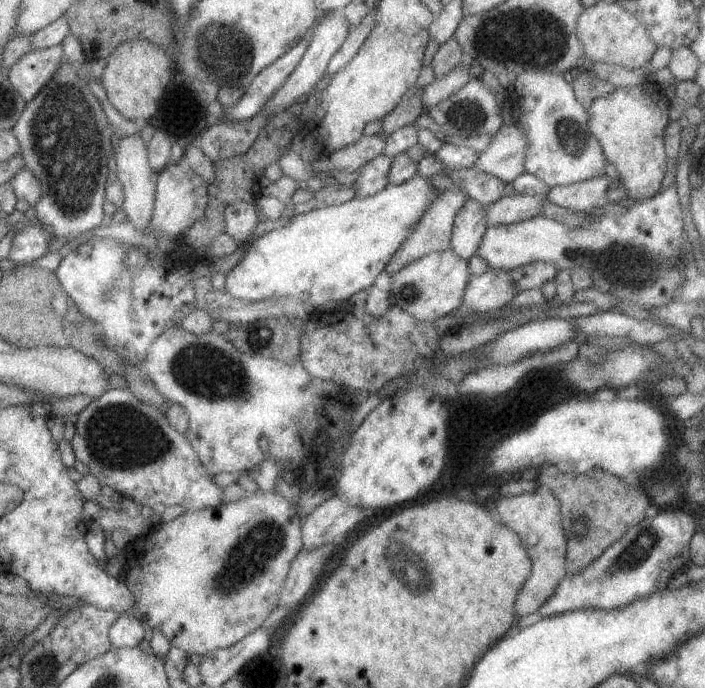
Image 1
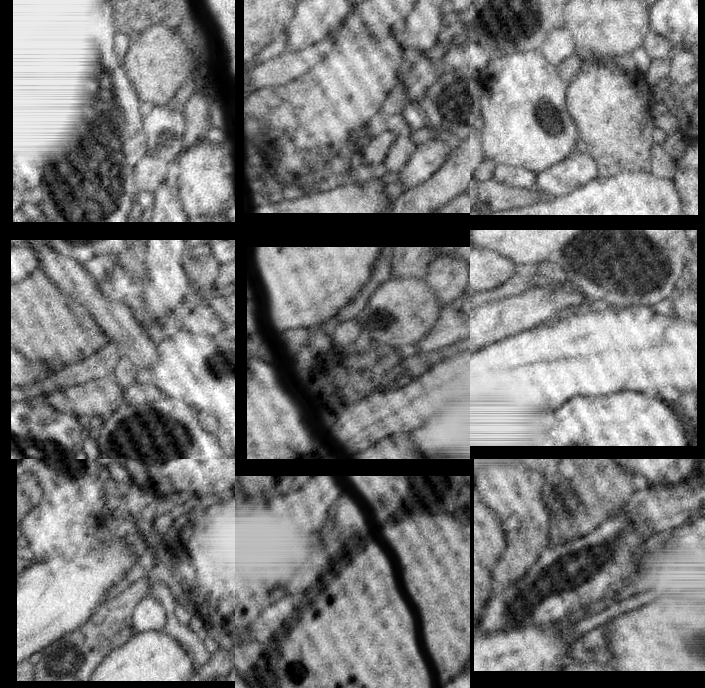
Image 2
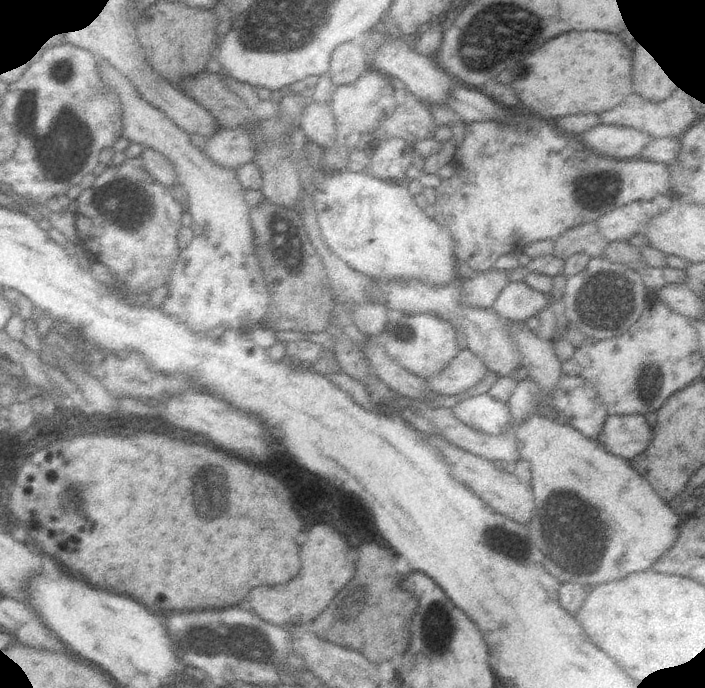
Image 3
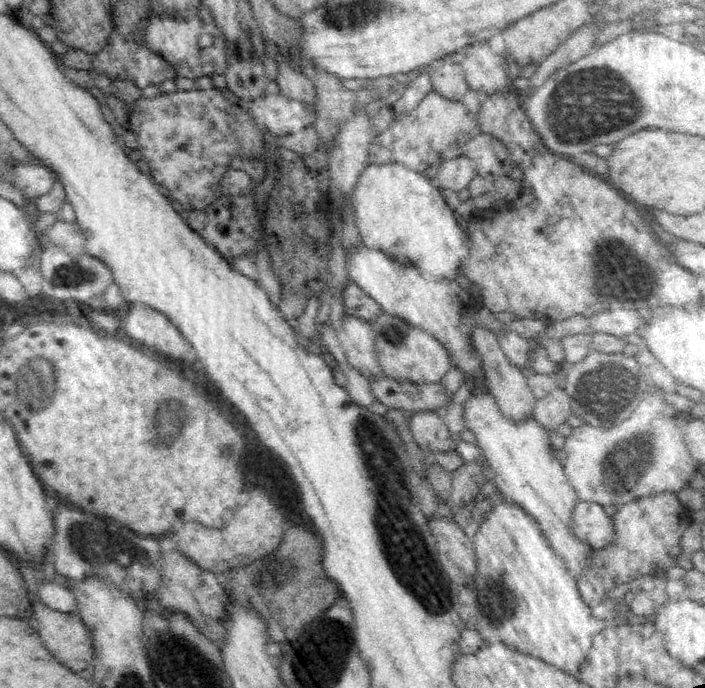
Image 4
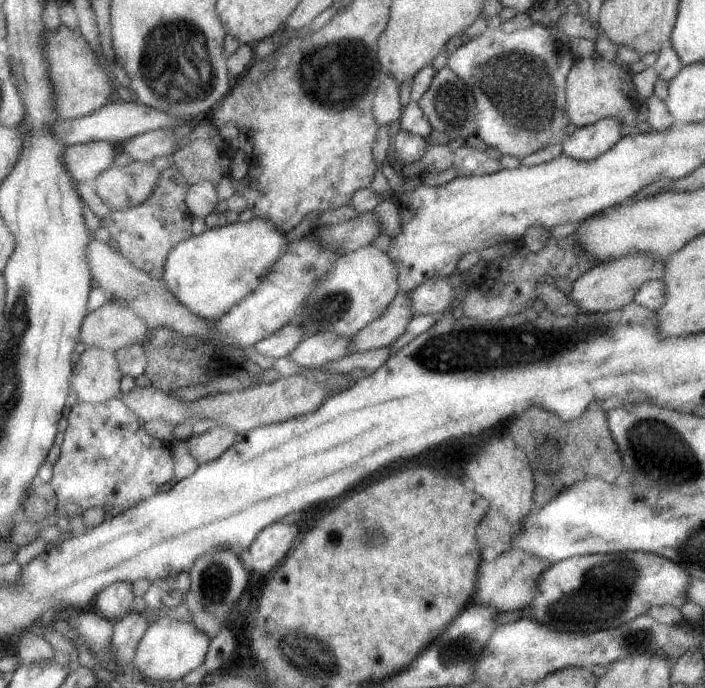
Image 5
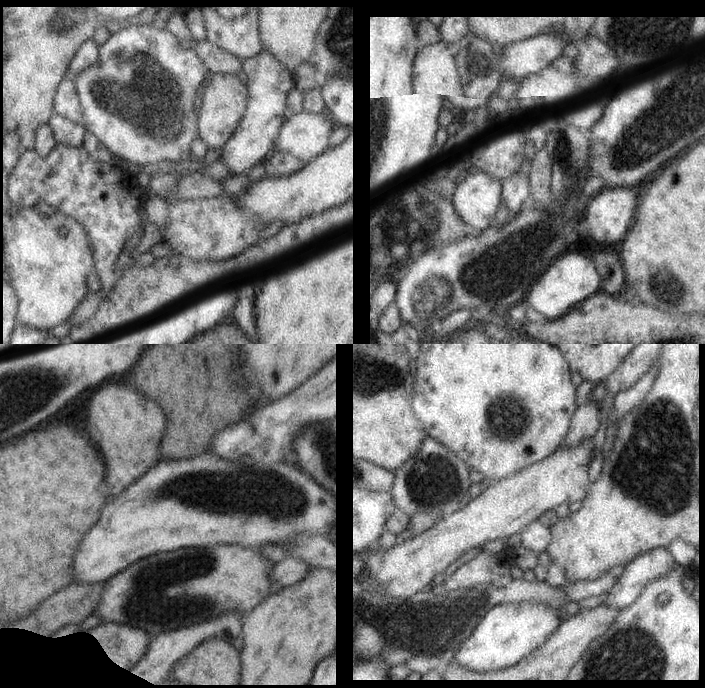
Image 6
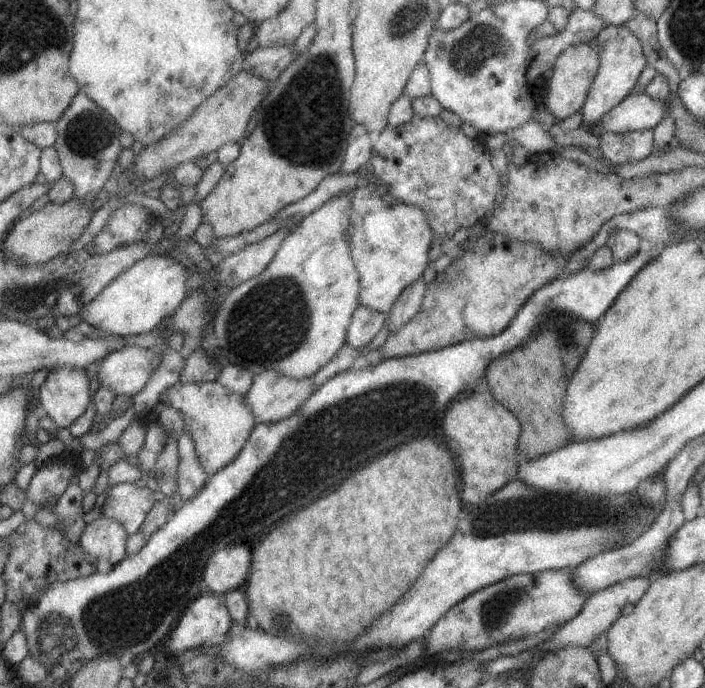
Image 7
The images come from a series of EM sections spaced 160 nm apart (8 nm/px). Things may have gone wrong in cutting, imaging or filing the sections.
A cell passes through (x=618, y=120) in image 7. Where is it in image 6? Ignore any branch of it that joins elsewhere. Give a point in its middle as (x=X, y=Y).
(x=304, y=136)

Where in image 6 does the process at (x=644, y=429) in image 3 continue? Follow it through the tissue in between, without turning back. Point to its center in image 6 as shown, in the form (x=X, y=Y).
(x=269, y=82)

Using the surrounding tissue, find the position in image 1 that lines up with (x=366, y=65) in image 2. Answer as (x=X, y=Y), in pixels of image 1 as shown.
(x=372, y=76)

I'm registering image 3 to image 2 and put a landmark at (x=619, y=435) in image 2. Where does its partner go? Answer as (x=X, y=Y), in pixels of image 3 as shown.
(x=434, y=636)

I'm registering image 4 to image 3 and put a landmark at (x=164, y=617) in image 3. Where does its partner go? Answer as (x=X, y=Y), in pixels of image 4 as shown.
(x=78, y=531)

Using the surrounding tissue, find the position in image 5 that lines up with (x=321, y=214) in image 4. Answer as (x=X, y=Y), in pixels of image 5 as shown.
(x=219, y=343)

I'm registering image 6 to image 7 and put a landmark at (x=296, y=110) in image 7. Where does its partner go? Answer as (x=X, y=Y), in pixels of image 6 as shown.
(x=635, y=463)

